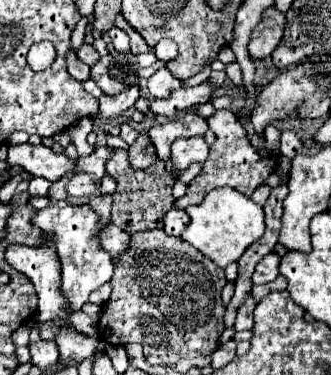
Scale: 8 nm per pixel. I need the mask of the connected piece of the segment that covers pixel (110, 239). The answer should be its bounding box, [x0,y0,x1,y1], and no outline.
[100,223,130,263]

